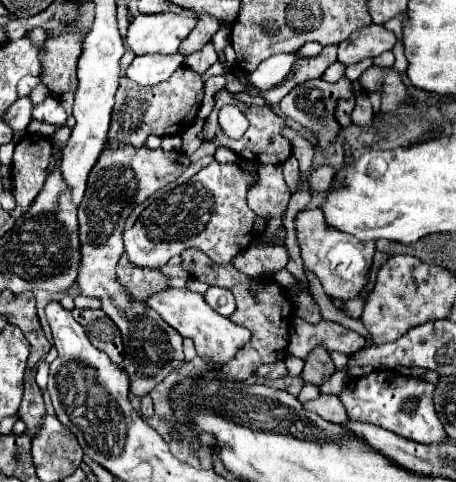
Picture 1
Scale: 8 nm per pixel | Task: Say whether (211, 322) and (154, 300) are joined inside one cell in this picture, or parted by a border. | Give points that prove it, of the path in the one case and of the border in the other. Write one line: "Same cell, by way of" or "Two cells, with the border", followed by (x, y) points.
Same cell, by way of (166, 298)

